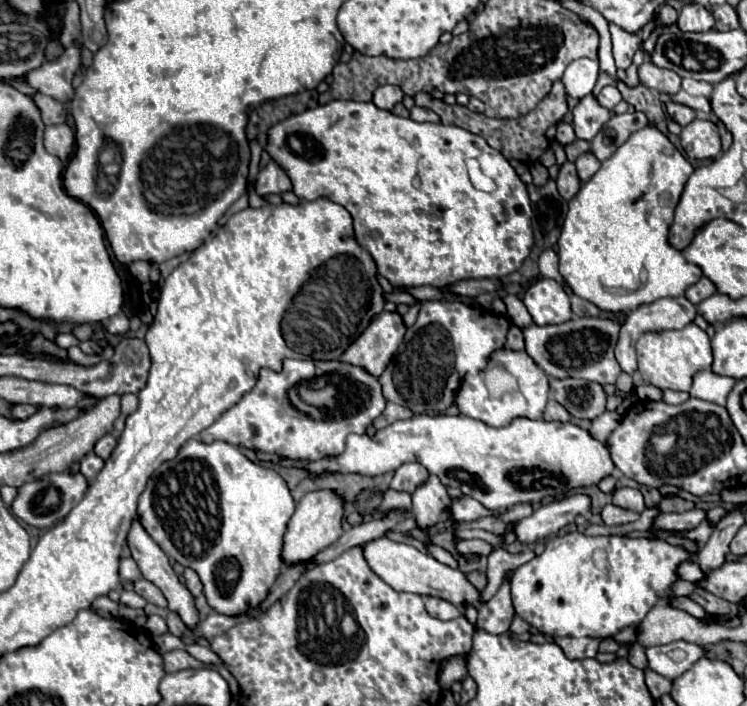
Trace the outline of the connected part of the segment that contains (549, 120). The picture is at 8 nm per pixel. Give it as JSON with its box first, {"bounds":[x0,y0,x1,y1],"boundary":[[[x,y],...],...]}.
{"bounds":[415,81,567,163],"boundary":[[[557,81],[553,85],[551,93],[529,115],[523,115],[519,119],[489,119],[483,113],[473,113],[463,105],[445,105],[441,99],[431,97],[429,93],[417,93],[415,95],[415,105],[435,111],[441,117],[443,125],[457,125],[457,127],[463,127],[463,129],[467,129],[475,135],[481,135],[493,149],[499,149],[507,159],[517,159],[517,161],[523,161],[523,163],[535,163],[541,157],[541,153],[549,147],[549,141],[545,137],[547,127],[561,121],[563,115],[567,113],[565,87],[563,87],[561,81]]]}

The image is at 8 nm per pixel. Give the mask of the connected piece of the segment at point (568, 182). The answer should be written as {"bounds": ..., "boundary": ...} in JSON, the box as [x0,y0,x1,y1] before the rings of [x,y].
{"bounds":[557,163,581,199],"boundary":[[[565,163],[561,165],[561,171],[559,171],[559,177],[557,177],[557,189],[561,193],[563,199],[573,199],[573,195],[577,195],[577,191],[581,189],[581,179],[577,175],[577,169],[573,163]]]}

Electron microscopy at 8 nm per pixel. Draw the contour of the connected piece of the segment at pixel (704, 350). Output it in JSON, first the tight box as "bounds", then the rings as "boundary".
{"bounds":[635,323,713,391],"boundary":[[[689,323],[687,327],[683,327],[679,331],[645,333],[639,337],[635,349],[637,349],[639,371],[641,371],[643,379],[659,389],[689,391],[691,383],[693,383],[693,375],[701,369],[709,369],[713,363],[709,335],[695,323]]]}

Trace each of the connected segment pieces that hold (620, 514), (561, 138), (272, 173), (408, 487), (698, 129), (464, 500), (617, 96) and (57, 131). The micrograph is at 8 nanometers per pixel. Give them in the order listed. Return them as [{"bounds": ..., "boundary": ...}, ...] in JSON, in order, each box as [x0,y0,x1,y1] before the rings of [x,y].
[{"bounds":[601,505,639,527],"boundary":[[[605,505],[603,511],[601,511],[601,517],[603,517],[605,525],[613,527],[613,525],[625,525],[625,523],[637,521],[639,513],[629,511],[629,509],[621,509],[621,507],[615,507],[615,505]]]},{"bounds":[555,121,577,145],"boundary":[[[561,121],[559,125],[557,125],[557,137],[555,137],[555,141],[559,143],[559,145],[569,145],[569,143],[573,143],[577,137],[575,137],[575,131],[573,131],[573,127],[569,125],[569,123],[565,123],[565,121]]]},{"bounds":[255,161,291,197],"boundary":[[[269,161],[269,165],[259,171],[259,177],[255,183],[255,193],[259,197],[265,197],[265,195],[283,195],[287,191],[291,191],[289,177],[275,161]]]},{"bounds":[391,463,429,493],"boundary":[[[403,463],[395,471],[391,487],[397,491],[413,493],[413,487],[417,487],[417,483],[423,483],[427,479],[427,475],[429,475],[429,471],[425,467],[421,467],[421,463]]]},{"bounds":[681,119,721,159],"boundary":[[[695,119],[685,125],[681,145],[691,159],[713,159],[721,155],[721,137],[717,125],[709,119]]]},{"bounds":[447,495,487,522],"boundary":[[[461,495],[461,497],[453,497],[451,499],[451,507],[447,509],[451,519],[455,521],[471,522],[483,517],[483,513],[487,509],[477,503],[473,497],[469,495]]]},{"bounds":[597,85,621,109],"boundary":[[[609,85],[609,87],[603,87],[603,91],[597,95],[597,101],[599,101],[601,107],[605,107],[605,109],[613,109],[613,107],[621,101],[621,93],[619,93],[617,87]]]},{"bounds":[45,123,75,163],"boundary":[[[67,123],[45,129],[45,149],[51,155],[57,155],[63,163],[69,163],[69,157],[75,149],[75,133]]]}]

